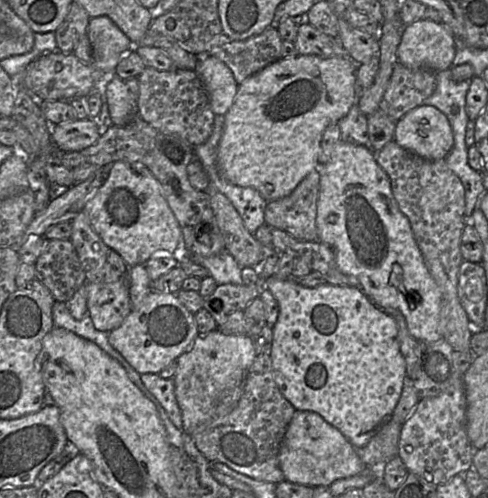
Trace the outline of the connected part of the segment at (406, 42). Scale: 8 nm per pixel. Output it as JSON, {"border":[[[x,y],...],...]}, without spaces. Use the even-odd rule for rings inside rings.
{"border":[[[424,18],[404,27],[397,58],[409,68],[439,72],[453,66],[455,52],[455,37],[451,31],[443,23]]]}

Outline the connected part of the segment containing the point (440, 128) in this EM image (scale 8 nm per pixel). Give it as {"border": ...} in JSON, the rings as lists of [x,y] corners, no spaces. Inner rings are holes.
{"border":[[[423,104],[396,121],[394,141],[424,159],[438,161],[451,152],[454,135],[446,115]]]}

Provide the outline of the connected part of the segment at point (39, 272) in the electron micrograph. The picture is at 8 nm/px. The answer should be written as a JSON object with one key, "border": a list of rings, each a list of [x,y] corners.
{"border":[[[48,240],[35,263],[35,279],[39,280],[57,302],[68,301],[86,283],[72,242]]]}

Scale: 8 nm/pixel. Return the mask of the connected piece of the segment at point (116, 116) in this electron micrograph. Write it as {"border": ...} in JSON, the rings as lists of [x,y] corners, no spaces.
{"border":[[[116,75],[106,87],[112,124],[125,126],[138,115],[137,96],[127,87],[125,80]]]}

